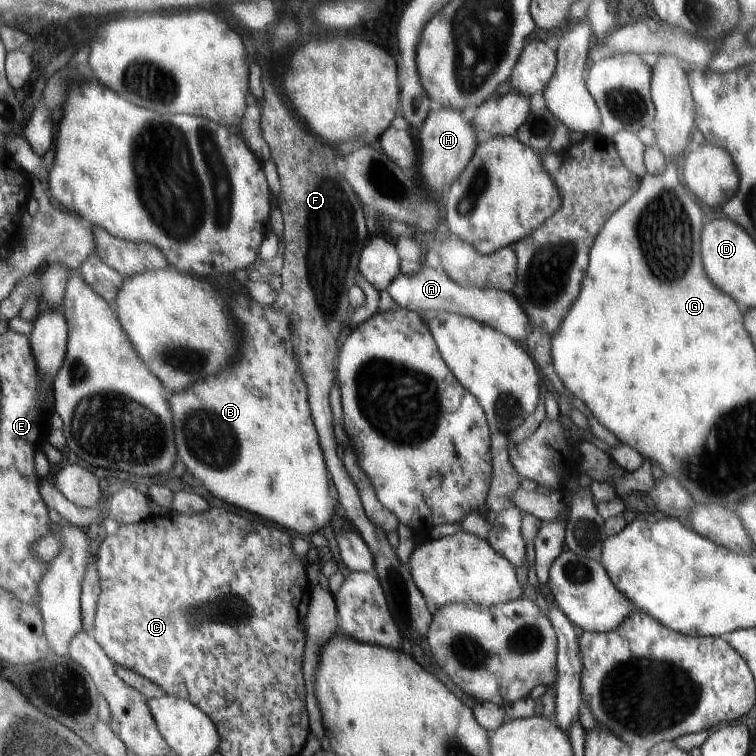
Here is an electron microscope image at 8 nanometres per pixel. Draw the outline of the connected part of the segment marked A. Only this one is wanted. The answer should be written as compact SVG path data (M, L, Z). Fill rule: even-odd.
M423 261L421 267L413 275L398 274L393 284L387 289L398 307L417 311L419 314L426 310L448 311L466 315L494 327L494 330L509 335L515 341L526 340L532 332L531 320L526 310L514 294L495 288L481 289L478 287L463 287L446 274L442 268L430 267Z

